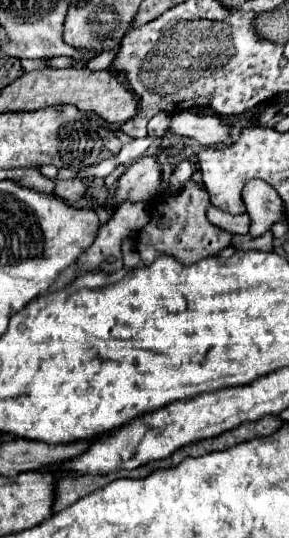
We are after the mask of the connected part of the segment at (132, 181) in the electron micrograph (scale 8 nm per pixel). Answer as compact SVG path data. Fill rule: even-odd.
M143 156L137 162L133 162L119 178L119 188L113 204L123 202L125 198L131 202L149 200L159 188L161 188L161 166L155 156Z

